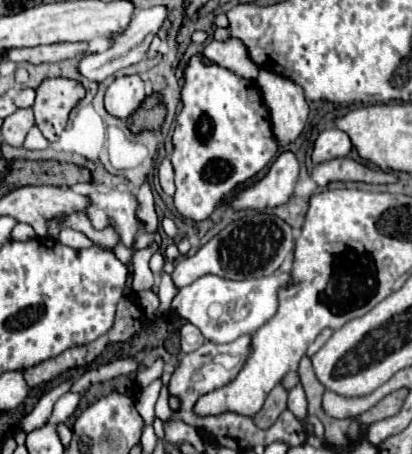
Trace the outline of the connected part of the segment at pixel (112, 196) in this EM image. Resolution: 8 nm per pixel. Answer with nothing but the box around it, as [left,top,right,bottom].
[87,191,143,247]

